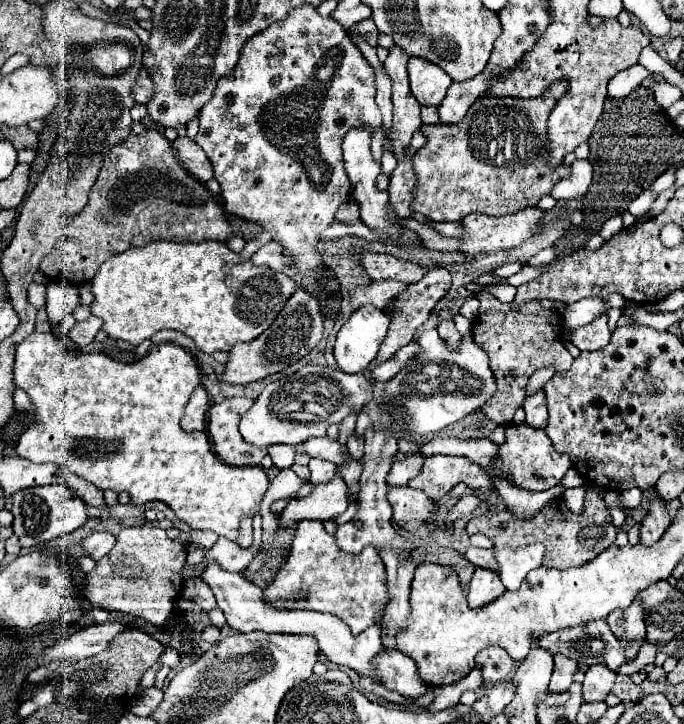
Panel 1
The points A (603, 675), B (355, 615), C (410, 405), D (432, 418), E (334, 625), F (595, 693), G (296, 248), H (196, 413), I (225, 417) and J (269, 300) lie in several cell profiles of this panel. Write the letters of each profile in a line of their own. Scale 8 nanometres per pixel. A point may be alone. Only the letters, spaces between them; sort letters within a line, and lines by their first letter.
A F
B
C D
E
G
H
I
J

